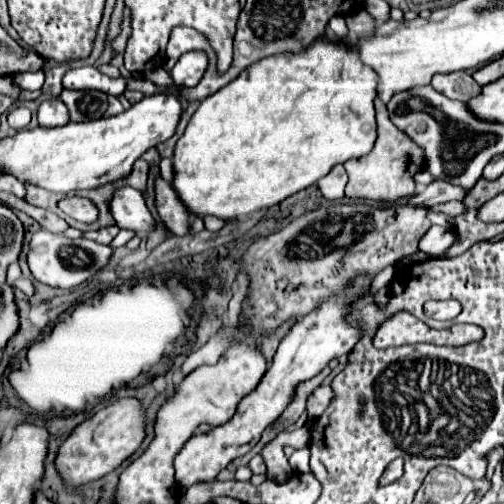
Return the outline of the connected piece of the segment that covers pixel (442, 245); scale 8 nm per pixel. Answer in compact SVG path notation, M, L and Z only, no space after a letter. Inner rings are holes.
M432 226L422 238L420 238L420 244L418 248L422 252L426 252L428 256L440 256L454 240L454 232L448 230L448 228L442 228L442 226Z

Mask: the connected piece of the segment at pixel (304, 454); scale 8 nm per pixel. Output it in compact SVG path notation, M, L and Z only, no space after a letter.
M308 448L296 450L296 452L290 456L290 466L292 466L292 470L294 470L294 472L308 474L308 472L310 472L310 466L308 466L308 456L310 456L310 450L308 450Z

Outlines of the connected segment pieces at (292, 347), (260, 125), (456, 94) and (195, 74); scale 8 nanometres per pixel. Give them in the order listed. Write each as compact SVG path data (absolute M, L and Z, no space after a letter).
M358 278L354 288L350 288L350 292L344 292L342 296L334 296L334 300L326 300L326 304L322 304L322 308L318 308L318 312L304 316L302 320L298 320L292 326L292 330L280 342L280 348L274 356L270 370L260 380L258 388L240 400L236 414L222 426L216 426L206 434L192 436L182 446L182 450L176 454L174 478L180 488L190 488L200 482L210 482L234 458L244 456L252 448L252 444L256 444L260 440L262 430L268 424L272 424L278 414L282 414L282 410L286 408L286 404L290 402L290 398L294 394L296 384L300 384L302 380L310 380L332 358L348 354L354 348L354 344L360 338L360 330L346 324L344 316L348 314L346 306L352 304L356 298L360 298L364 292L366 292L366 278Z
M320 36L318 40L314 40L310 46L306 46L302 52L282 52L282 54L274 54L270 58L262 58L254 64L250 64L248 68L244 68L234 82L226 84L224 88L220 88L218 92L214 92L212 96L208 96L206 100L200 102L198 110L194 112L194 116L190 118L184 134L180 136L176 150L174 150L174 190L178 192L178 196L182 198L182 202L186 204L186 208L194 214L214 214L222 220L226 218L238 218L238 216L246 216L252 214L260 208L270 208L278 202L282 202L284 198L316 184L320 178L324 178L336 164L344 164L346 160L352 158L360 158L366 156L376 142L378 130L376 130L376 110L374 110L374 100L376 100L376 86L378 86L378 76L376 72L362 64L360 54L352 48L352 46L342 46L342 42L334 42L326 36Z
M450 72L450 74L434 74L432 86L436 92L444 94L450 100L470 100L480 92L480 86L474 82L470 72Z
M188 52L172 68L172 78L180 86L196 86L206 66L208 66L208 58L204 52Z

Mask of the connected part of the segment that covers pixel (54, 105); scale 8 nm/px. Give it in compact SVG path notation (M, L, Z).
M50 98L40 104L40 108L38 108L40 126L64 126L68 122L70 122L70 118L68 118L66 106L62 104L60 98Z

